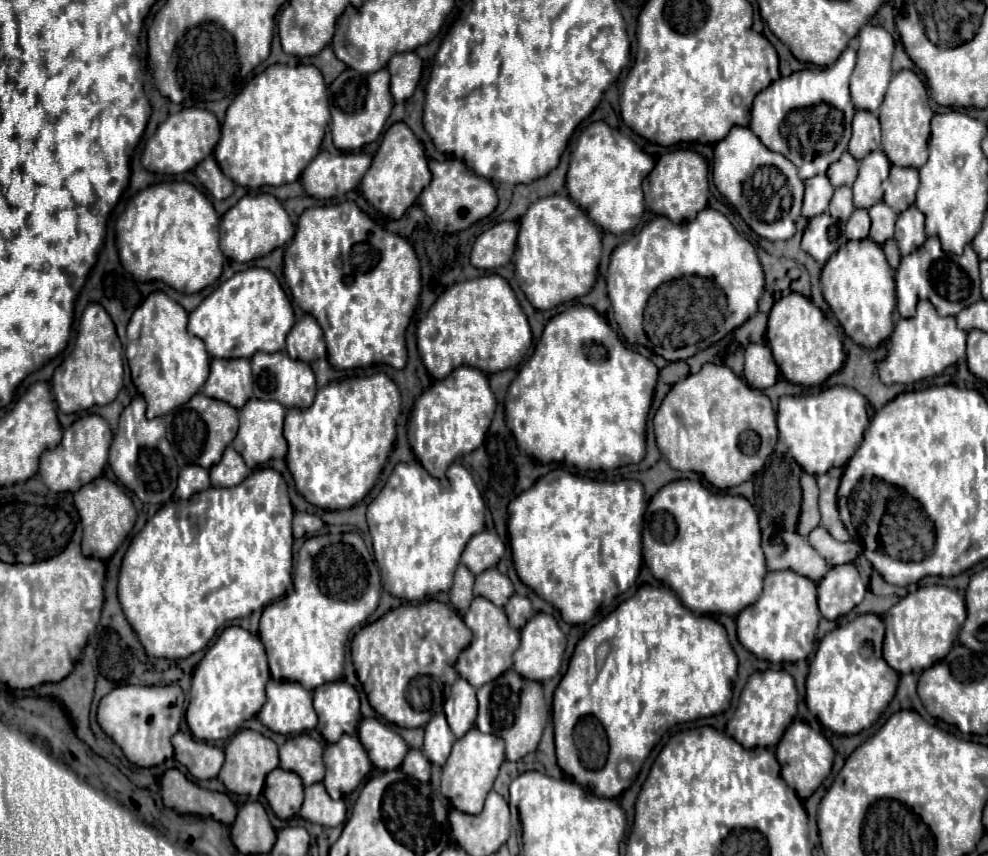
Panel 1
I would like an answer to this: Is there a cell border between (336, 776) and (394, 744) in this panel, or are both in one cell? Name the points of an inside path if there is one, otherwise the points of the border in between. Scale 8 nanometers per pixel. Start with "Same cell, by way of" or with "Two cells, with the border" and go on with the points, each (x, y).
Two cells, with the border (358, 735), (358, 739), (361, 741), (362, 747), (368, 752), (373, 767)

